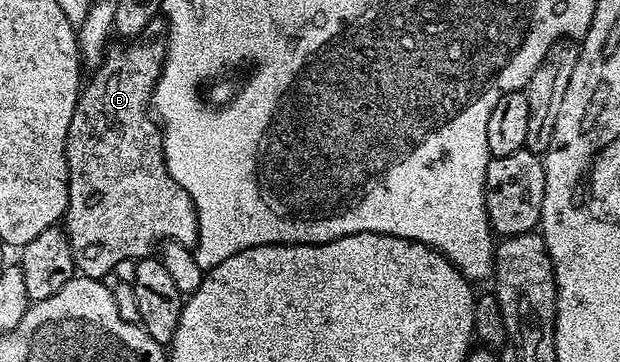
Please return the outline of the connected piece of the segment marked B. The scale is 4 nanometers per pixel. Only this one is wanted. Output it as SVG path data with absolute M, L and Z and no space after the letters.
M135 41L130 44L131 48L127 47L115 47L112 46L110 50L106 52L104 61L100 67L94 68L91 80L86 80L85 86L79 92L79 100L77 105L73 109L73 121L69 121L69 133L67 134L67 184L69 185L69 197L67 198L67 214L65 216L65 230L67 233L67 240L69 245L73 249L73 261L75 262L75 270L84 279L102 279L106 280L108 276L112 274L114 267L120 264L121 261L129 261L134 259L136 261L148 258L162 244L168 239L177 241L181 245L186 247L194 248L195 243L199 240L199 222L197 221L197 213L195 212L195 206L193 201L189 197L189 193L185 193L185 189L181 189L181 185L177 185L177 181L173 181L173 177L169 173L169 169L165 165L165 157L163 156L163 132L161 130L160 124L157 122L156 116L153 114L153 96L155 93L155 83L159 79L159 74L163 68L163 56L165 54L165 47L162 42L159 43L139 43L143 41Z

